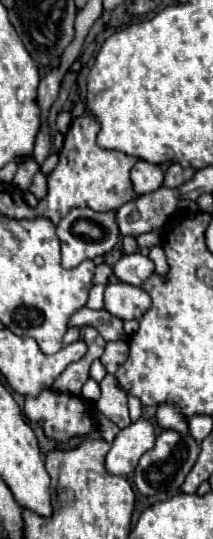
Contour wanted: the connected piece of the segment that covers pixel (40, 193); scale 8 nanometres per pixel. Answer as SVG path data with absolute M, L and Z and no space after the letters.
M37 172L37 174L35 174L33 184L31 184L29 192L33 192L33 194L37 196L37 200L45 198L45 194L47 194L47 178L45 178L41 172Z

